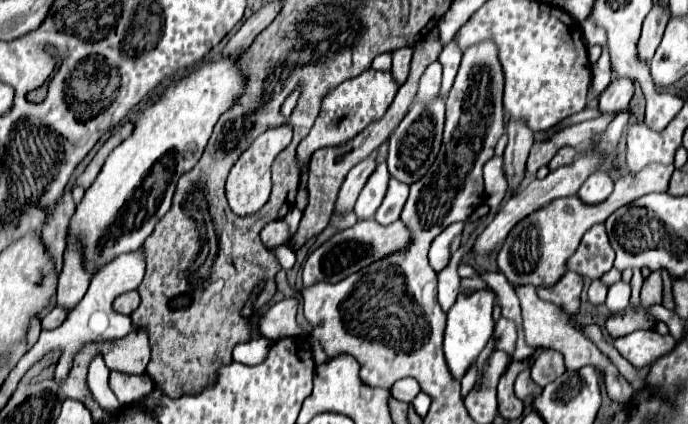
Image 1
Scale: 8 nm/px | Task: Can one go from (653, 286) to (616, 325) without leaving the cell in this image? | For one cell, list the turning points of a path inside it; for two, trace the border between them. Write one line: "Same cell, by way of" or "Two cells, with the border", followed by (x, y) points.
Two cells, with the border (644, 279), (644, 284), (642, 285), (642, 290), (640, 293), (640, 303), (644, 309), (649, 309)

